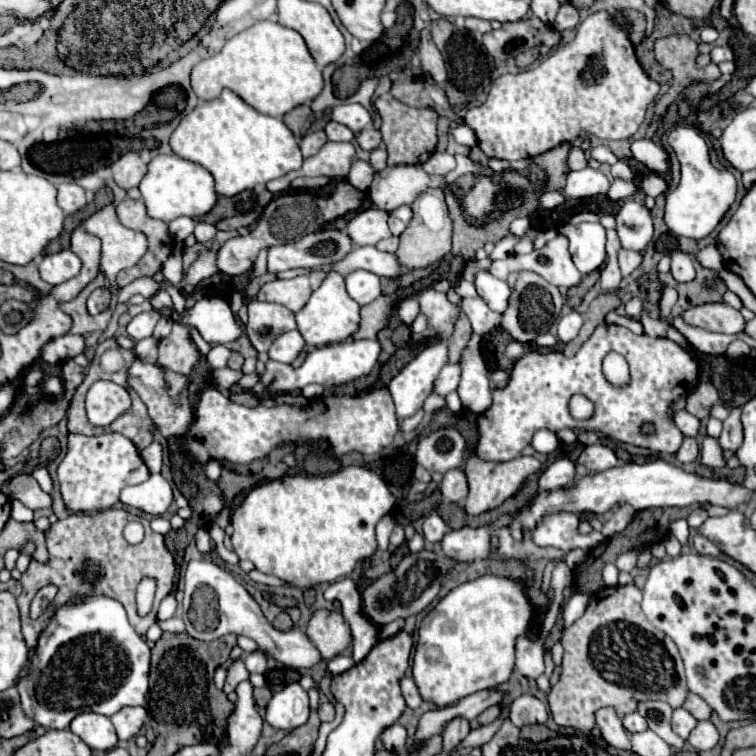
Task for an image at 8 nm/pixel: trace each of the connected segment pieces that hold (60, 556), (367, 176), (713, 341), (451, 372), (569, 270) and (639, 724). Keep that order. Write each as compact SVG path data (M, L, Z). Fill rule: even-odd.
M107 508L107 510L91 512L91 514L79 512L79 514L71 514L63 520L57 520L55 524L51 524L51 528L45 532L45 536L47 536L49 560L47 562L31 560L29 570L21 578L23 592L17 598L23 632L25 632L25 642L27 642L29 650L35 650L39 634L47 628L49 618L61 606L65 606L67 602L71 602L75 598L83 598L87 594L103 594L107 598L115 598L117 602L121 602L125 606L129 622L135 628L135 632L139 636L147 634L149 626L157 620L157 608L159 608L161 600L171 592L173 578L175 578L175 558L167 550L163 536L151 530L147 518L135 516L123 508ZM129 520L137 520L145 526L145 540L137 546L131 546L123 540L123 528ZM143 578L153 578L157 582L153 610L145 618L137 616L137 612L135 612L135 588ZM47 584L53 584L59 588L57 598L53 600L53 604L47 608L47 612L41 618L31 620L29 604L31 604L33 596Z
M355 160L355 162L351 164L351 172L349 172L347 180L349 180L355 188L367 192L367 190L369 190L369 184L371 184L371 180L373 180L373 176L375 176L375 170L369 166L369 162Z
M679 316L673 320L673 326L689 340L689 344L693 344L699 352L705 352L705 354L725 354L729 342L733 340L733 336L727 336L727 334L715 334L697 326L689 326Z
M459 362L457 364L447 364L443 366L441 374L435 380L435 392L441 396L447 396L449 392L453 392L459 384Z
M557 234L541 250L533 250L531 254L513 254L505 260L495 260L489 270L499 280L505 280L515 270L531 270L543 276L547 282L567 288L577 286L581 280L581 272L575 268L569 254L567 236L563 234Z
M633 712L633 714L627 714L625 718L623 718L623 726L633 734L633 732L643 732L643 730L647 730L647 720L641 716L641 714L637 714L637 712Z

